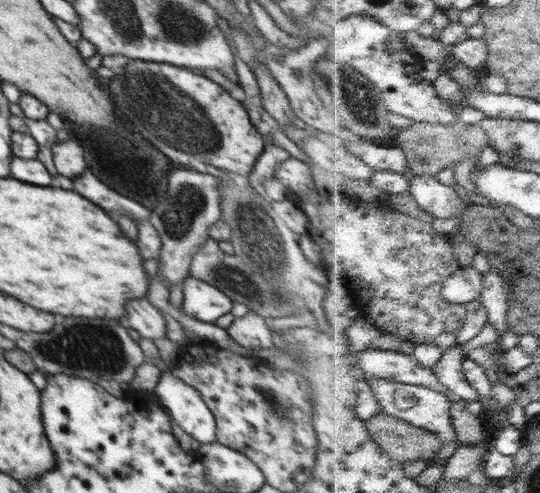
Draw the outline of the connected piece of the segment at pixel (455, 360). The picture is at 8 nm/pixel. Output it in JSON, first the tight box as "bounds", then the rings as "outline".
{"bounds":[433,342,481,409],"outline":[[[457,342],[443,353],[442,359],[433,368],[433,371],[454,394],[460,395],[462,399],[470,402],[477,409],[481,395],[477,389],[472,387],[466,376],[464,365],[467,358],[468,350],[464,349],[464,344]]]}

